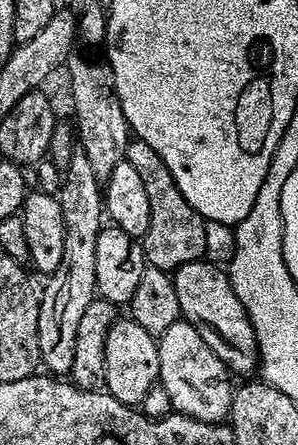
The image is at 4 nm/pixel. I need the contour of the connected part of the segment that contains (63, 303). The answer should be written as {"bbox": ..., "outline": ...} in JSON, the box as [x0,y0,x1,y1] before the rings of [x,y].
{"bbox":[37,148,105,376],"outline":[[[82,148],[76,149],[73,160],[69,160],[69,168],[62,171],[57,197],[65,224],[65,248],[61,251],[61,264],[50,275],[48,282],[51,283],[41,290],[37,340],[42,365],[48,366],[46,369],[52,375],[67,376],[73,368],[73,350],[77,348],[77,327],[81,325],[81,315],[97,297],[97,236],[105,225],[103,186]]]}

